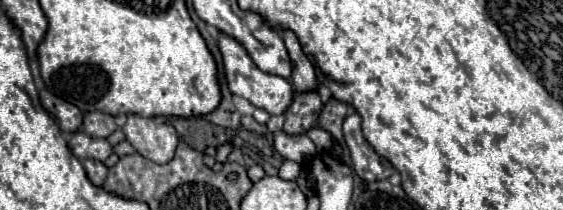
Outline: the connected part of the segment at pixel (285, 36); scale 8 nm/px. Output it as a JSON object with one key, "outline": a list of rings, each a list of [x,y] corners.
{"outline":[[[282,30],[282,40],[286,44],[286,50],[292,58],[292,80],[294,80],[294,88],[310,88],[310,84],[314,84],[316,74],[314,74],[314,66],[312,62],[306,58],[306,54],[300,48],[300,42],[296,38],[296,34],[292,30]]]}

